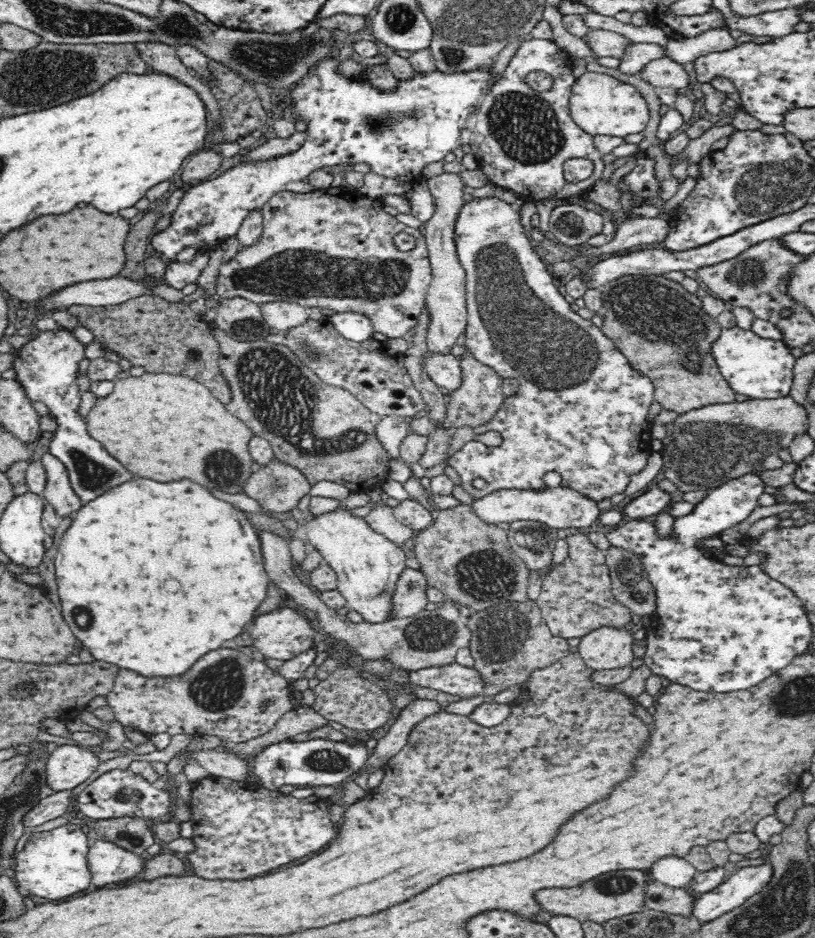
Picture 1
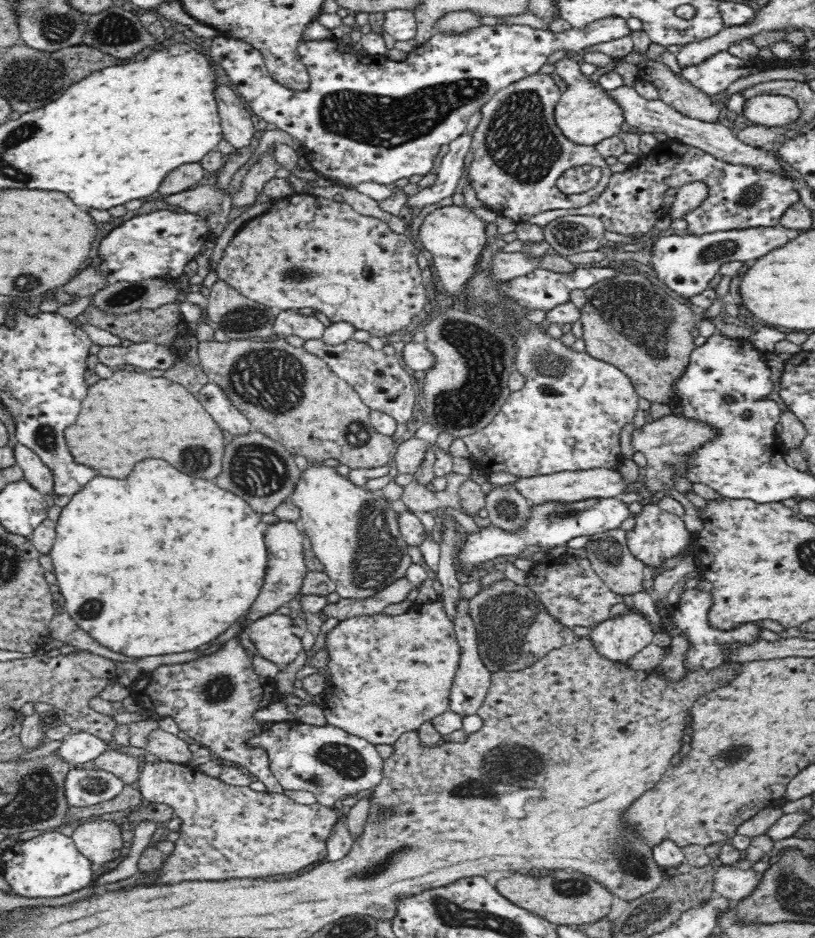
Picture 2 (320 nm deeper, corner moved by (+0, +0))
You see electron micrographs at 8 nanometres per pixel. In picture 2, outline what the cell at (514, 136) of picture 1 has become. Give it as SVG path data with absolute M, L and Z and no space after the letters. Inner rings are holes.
M534 73L517 80L498 89L497 93L482 106L480 109L482 118L471 134L471 151L474 156L468 170L470 185L483 205L494 211L500 211L502 217L512 219L515 224L528 222L530 216L546 210L582 208L591 204L608 186L609 178L613 175L602 154L595 149L595 145L572 142L558 127L554 112L562 93L550 74ZM583 164L593 164L601 168L602 177L598 184L582 194L562 194L556 186L557 178L567 168Z

